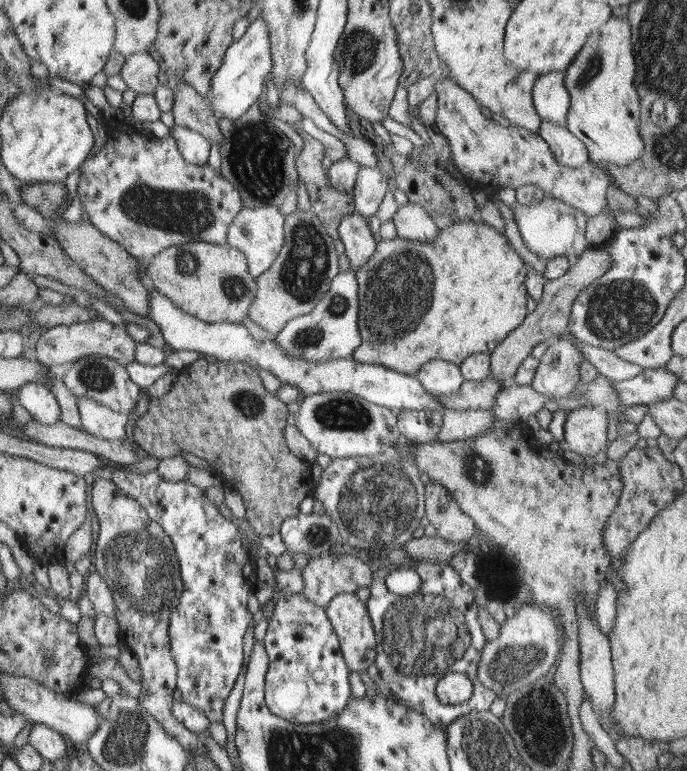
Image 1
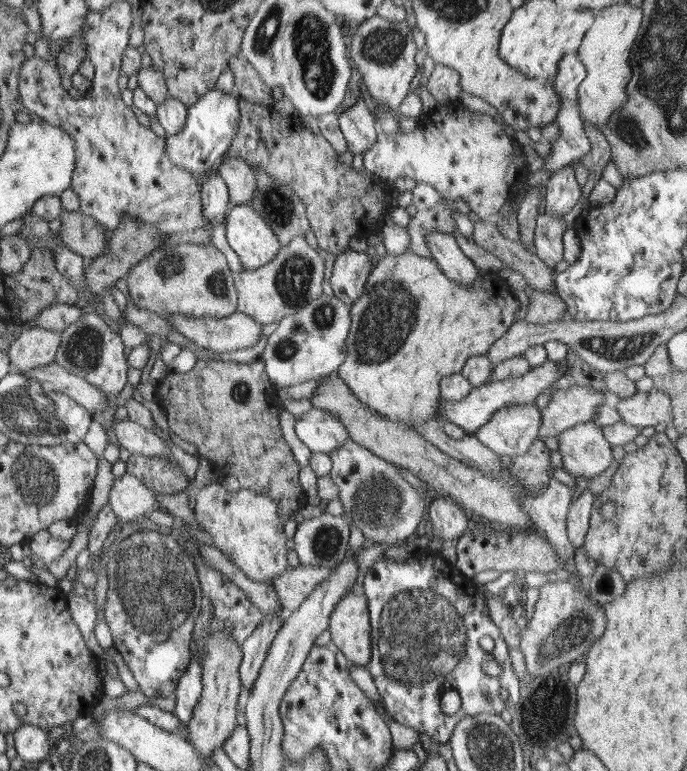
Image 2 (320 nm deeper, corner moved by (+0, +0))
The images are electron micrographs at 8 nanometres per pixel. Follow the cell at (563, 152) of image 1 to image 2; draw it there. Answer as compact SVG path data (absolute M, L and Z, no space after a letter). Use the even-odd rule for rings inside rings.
M573 164L560 168L553 172L547 180L544 188L544 210L551 217L567 214L580 196L580 185L574 177Z

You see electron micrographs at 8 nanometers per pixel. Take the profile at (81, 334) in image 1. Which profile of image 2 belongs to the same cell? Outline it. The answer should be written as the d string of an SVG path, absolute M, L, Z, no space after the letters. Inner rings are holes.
M33 326L21 331L6 349L12 370L24 372L53 362L59 343L59 330Z

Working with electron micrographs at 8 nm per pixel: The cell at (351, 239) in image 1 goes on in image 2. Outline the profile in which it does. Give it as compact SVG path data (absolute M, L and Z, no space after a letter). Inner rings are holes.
M344 250L338 254L328 278L333 296L339 297L347 305L352 305L360 298L363 285L371 272L374 260L365 251Z

